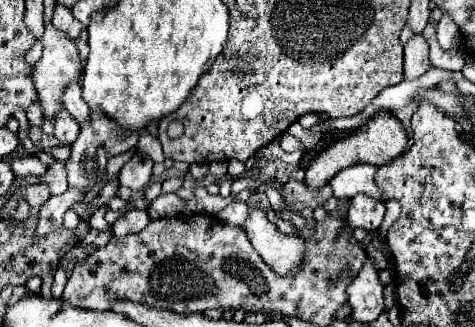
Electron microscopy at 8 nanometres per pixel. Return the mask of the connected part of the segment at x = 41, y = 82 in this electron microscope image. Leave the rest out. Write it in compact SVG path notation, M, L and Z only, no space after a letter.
M46 22L46 26L44 26L42 46L44 46L44 52L42 52L42 58L34 65L32 79L35 83L38 98L42 102L42 110L52 120L54 114L63 108L62 90L68 84L77 82L77 75L81 75L83 66L80 62L79 52L74 48L74 42L64 32L54 28L52 22Z

